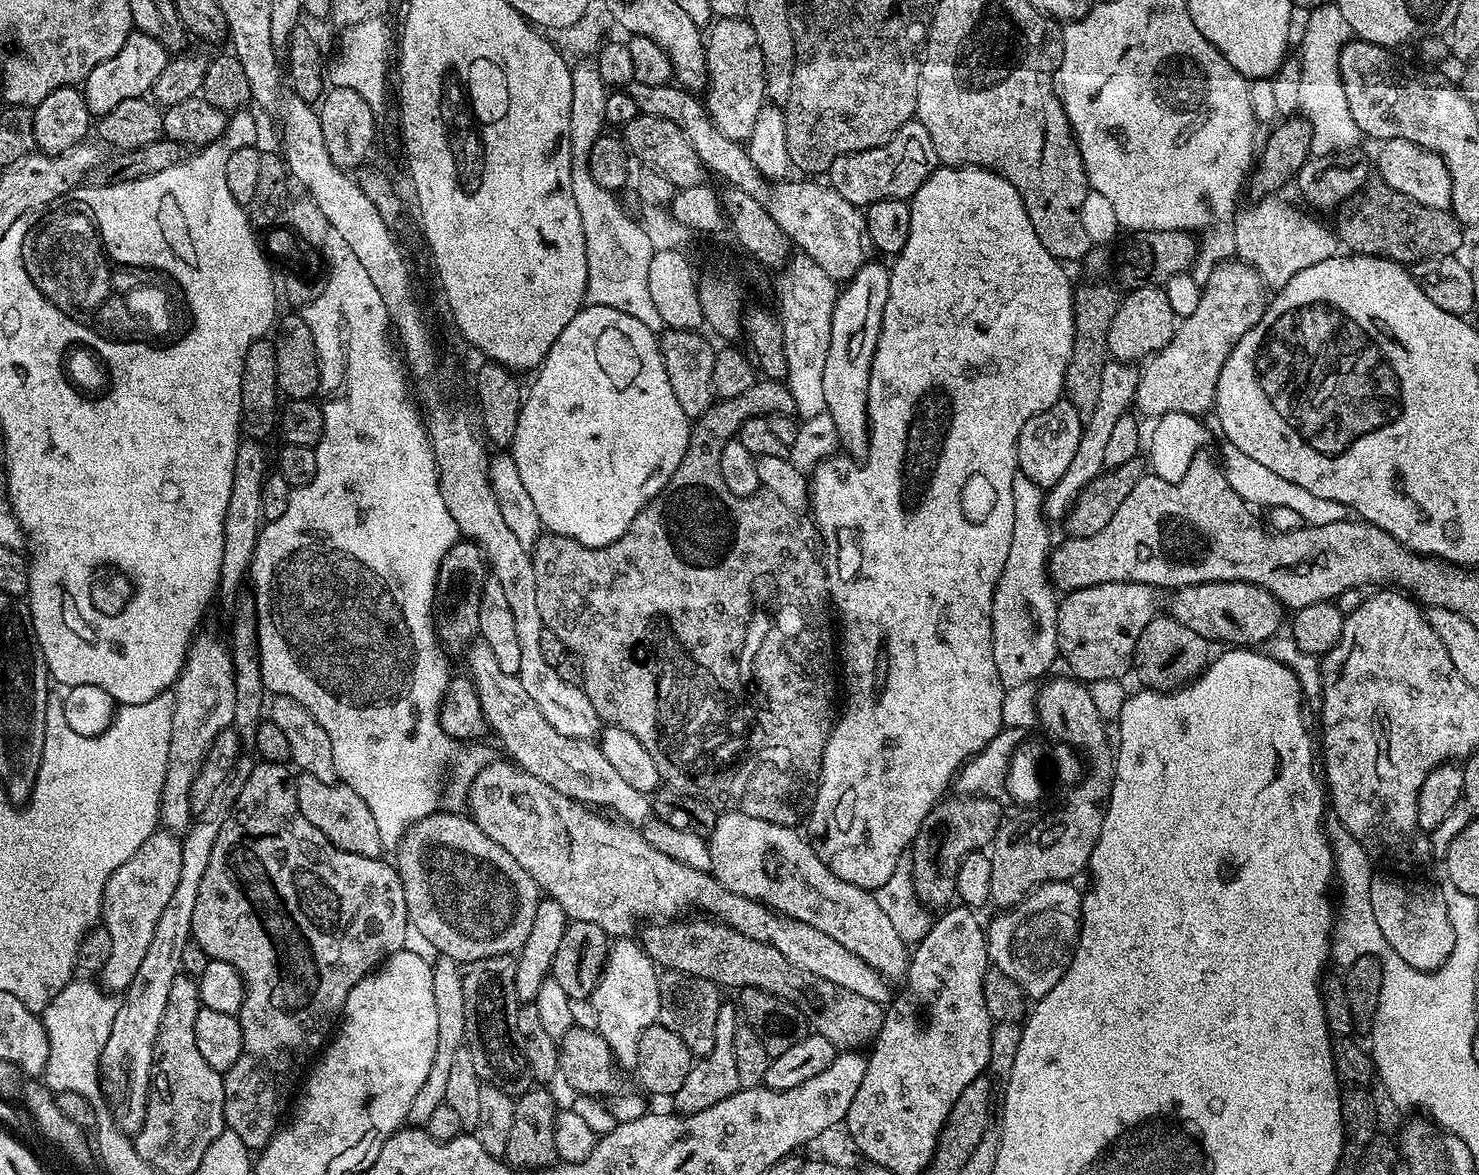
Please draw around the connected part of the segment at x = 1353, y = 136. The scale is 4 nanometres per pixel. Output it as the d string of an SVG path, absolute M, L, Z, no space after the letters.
M1335 3L1320 4L1308 16L1304 41L1300 44L1300 95L1298 108L1312 133L1311 155L1328 158L1331 152L1344 152L1362 140L1346 102L1346 90L1340 81L1340 52L1353 35L1352 27L1342 18Z

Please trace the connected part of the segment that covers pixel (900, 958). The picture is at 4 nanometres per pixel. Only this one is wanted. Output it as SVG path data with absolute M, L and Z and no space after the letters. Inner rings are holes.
M850 882L832 884L836 888L836 920L812 920L810 926L820 930L834 942L838 942L862 962L866 962L873 970L885 978L903 977L908 971L910 959L909 945L894 930L889 916L878 906L875 895L867 888L859 888Z

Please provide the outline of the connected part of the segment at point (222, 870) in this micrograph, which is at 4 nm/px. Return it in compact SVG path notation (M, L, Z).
M260 762L255 765L249 780L245 782L240 796L236 799L235 811L225 822L224 828L220 830L212 846L208 866L202 876L197 905L194 906L192 924L191 939L198 946L202 946L202 950L206 950L208 959L230 962L230 966L234 966L234 970L238 970L244 977L244 1005L238 1014L244 1031L244 1055L238 1058L238 1062L230 1071L223 1073L224 1122L227 1131L238 1134L238 1138L242 1138L242 1142L249 1150L263 1150L272 1141L282 1124L280 1119L284 1116L284 1099L295 1090L299 1080L301 1083L306 1072L303 1064L308 1059L311 1061L329 1043L341 1019L344 1003L350 990L354 990L354 986L360 979L379 968L389 956L403 949L406 930L410 926L404 883L401 882L395 867L389 861L387 864L384 858L366 858L358 854L343 852L341 848L335 848L328 841L326 834L322 834L322 830L310 826L310 822L306 822L306 818L300 813L296 797L296 782L293 773L288 773L288 770L283 764Z

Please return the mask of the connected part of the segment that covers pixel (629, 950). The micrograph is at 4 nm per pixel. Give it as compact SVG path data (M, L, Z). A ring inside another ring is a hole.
M620 938L609 947L608 962L591 994L594 1010L598 1010L596 1031L612 1050L612 1057L621 1069L635 1069L638 1062L638 1046L642 1034L660 1018L660 977L657 965L635 939Z

